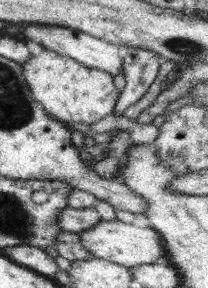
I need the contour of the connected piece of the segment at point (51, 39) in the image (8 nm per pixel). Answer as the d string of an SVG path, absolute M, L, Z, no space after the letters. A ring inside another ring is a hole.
M20 24L20 32L22 32L22 36L25 40L24 42L35 42L44 49L52 50L57 52L60 56L66 56L72 58L72 60L77 60L84 66L110 73L112 76L119 74L119 72L122 73L123 59L120 57L120 54L118 54L118 47L99 40L94 36L89 36L84 32L79 32L70 28L46 24Z

